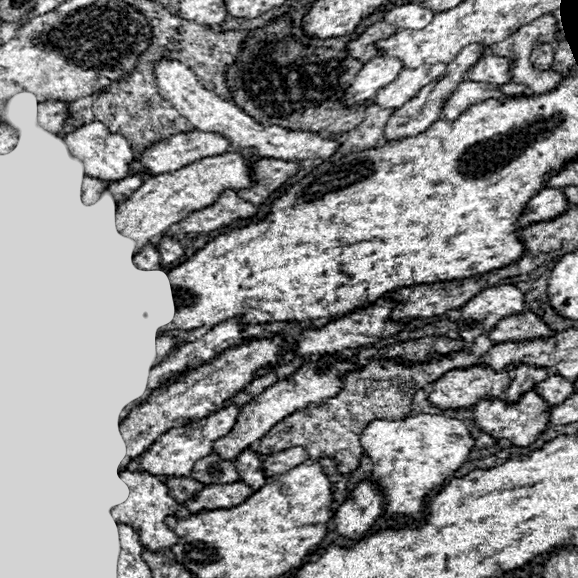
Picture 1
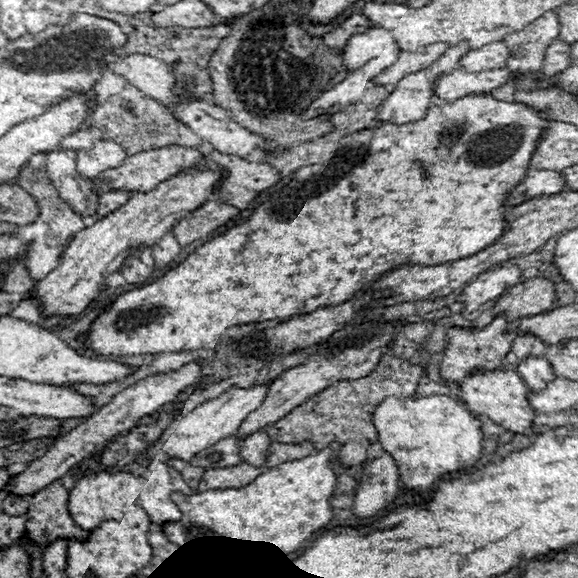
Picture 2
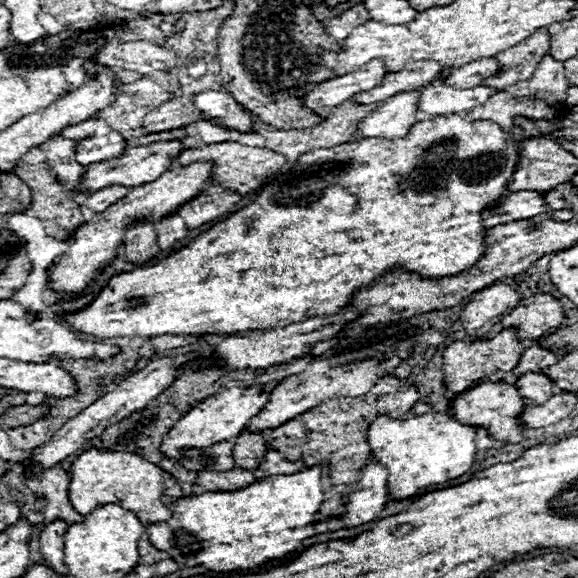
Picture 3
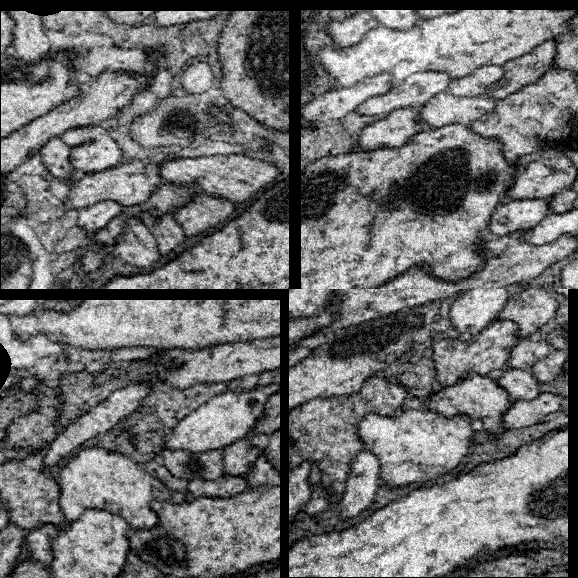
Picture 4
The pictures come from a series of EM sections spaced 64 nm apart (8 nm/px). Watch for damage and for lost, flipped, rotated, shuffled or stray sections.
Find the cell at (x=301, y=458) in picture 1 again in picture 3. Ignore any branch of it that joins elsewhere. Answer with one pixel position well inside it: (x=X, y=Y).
(x=273, y=464)

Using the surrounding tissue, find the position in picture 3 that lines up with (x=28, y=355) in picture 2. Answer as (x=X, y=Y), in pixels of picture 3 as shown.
(x=32, y=339)

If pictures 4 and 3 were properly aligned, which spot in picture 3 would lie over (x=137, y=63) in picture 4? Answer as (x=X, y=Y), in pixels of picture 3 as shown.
(x=137, y=52)

